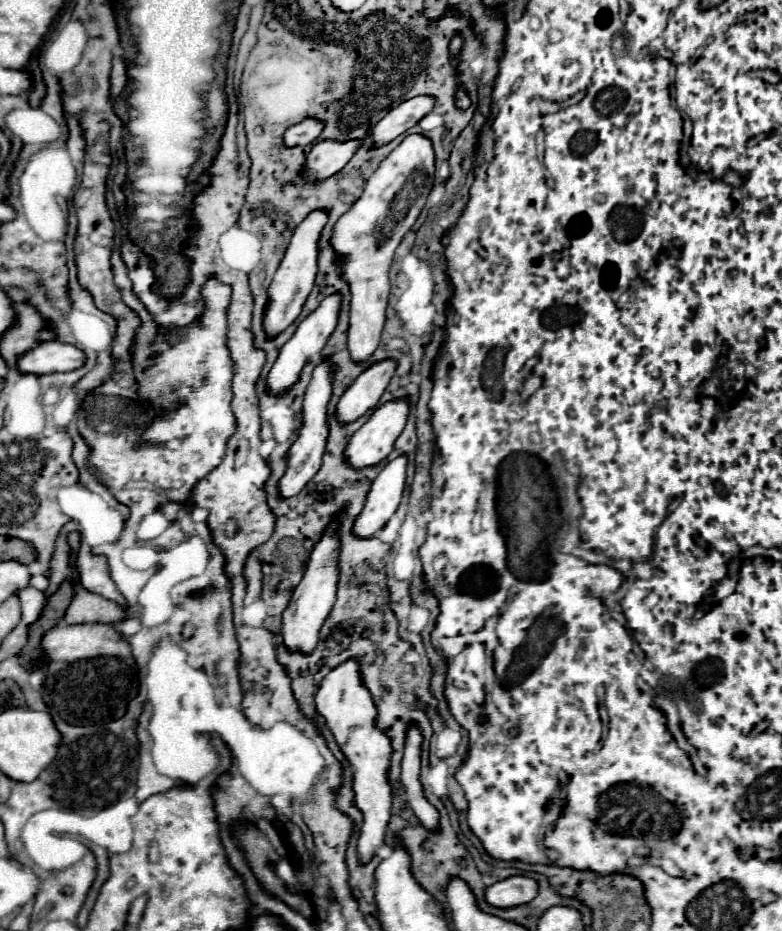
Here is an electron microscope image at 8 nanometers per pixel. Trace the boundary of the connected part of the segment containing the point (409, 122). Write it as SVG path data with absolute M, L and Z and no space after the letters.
M414 97L412 101L404 101L398 107L394 107L382 121L378 121L372 131L372 147L384 147L386 143L394 141L402 133L406 133L410 127L414 127L424 115L428 115L434 107L434 97Z

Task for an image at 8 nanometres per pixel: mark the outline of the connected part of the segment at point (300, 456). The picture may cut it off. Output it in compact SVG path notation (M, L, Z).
M328 361L318 363L314 369L312 381L308 385L306 397L304 397L304 407L302 407L302 427L298 429L298 437L288 449L286 455L286 471L278 481L278 495L280 499L290 499L298 495L304 485L318 473L320 461L324 455L324 437L328 437L328 425L326 425L326 405L332 395L332 365Z

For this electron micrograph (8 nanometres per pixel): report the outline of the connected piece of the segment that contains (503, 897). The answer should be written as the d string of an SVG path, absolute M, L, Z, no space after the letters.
M522 875L508 877L504 881L498 881L490 887L486 887L486 903L498 909L510 909L530 903L538 893L538 885Z

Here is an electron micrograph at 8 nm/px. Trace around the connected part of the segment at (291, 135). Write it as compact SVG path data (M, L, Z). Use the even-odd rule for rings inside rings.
M302 121L300 125L292 125L284 131L284 147L298 147L310 145L324 127L320 121Z

